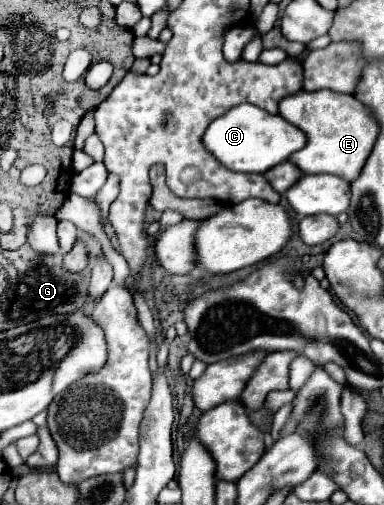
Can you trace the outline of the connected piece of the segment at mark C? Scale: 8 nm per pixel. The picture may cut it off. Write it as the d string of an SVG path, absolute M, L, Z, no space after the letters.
M239 104L227 114L215 118L203 134L203 146L225 168L249 168L239 172L265 172L285 162L293 152L305 146L305 134L279 114L269 114L253 104Z

